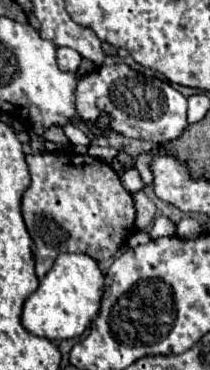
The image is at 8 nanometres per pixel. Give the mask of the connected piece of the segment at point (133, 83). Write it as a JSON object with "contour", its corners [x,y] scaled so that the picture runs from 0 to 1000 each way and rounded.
{"contour":[[[600,173],[486,178],[467,195],[400,205],[362,238],[362,297],[381,319],[438,330],[457,330],[467,308],[505,297],[533,314],[524,346],[543,357],[610,373],[695,378],[752,395],[838,378],[895,346],[886,265],[800,222],[657,200],[619,189]]]}

